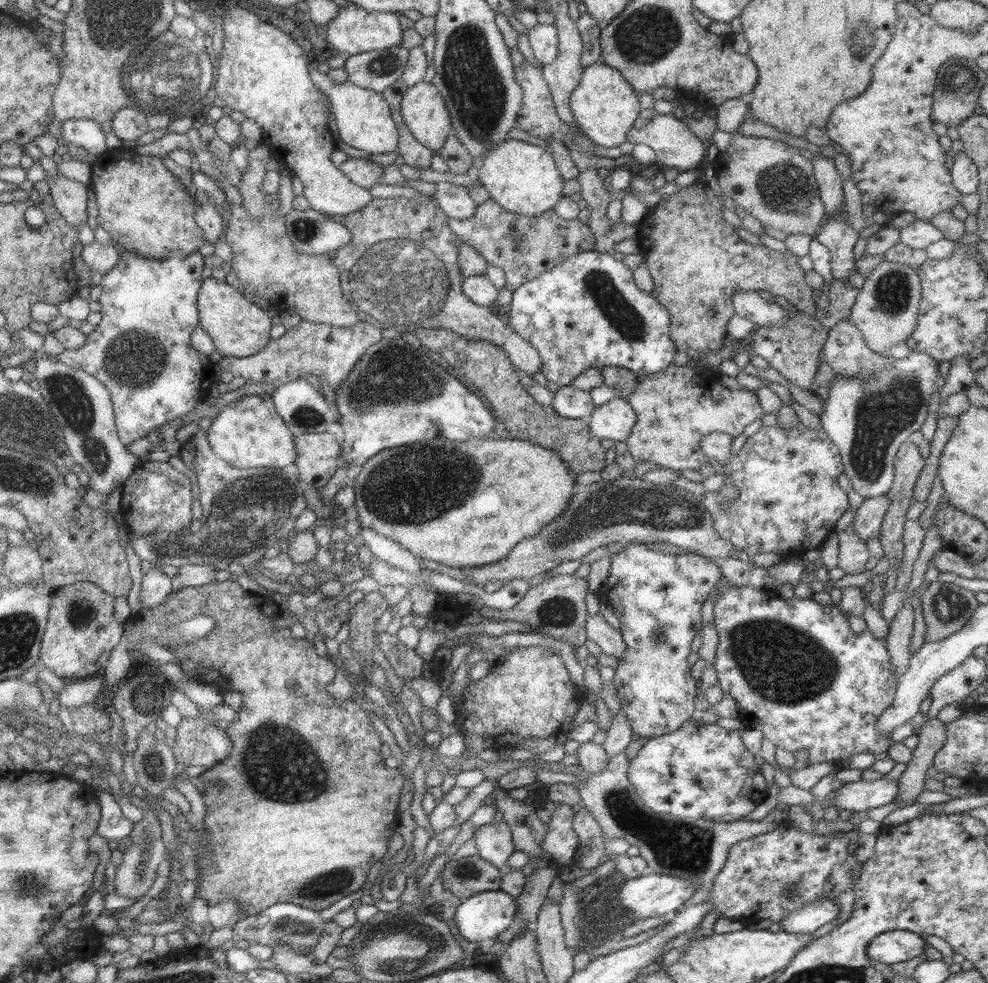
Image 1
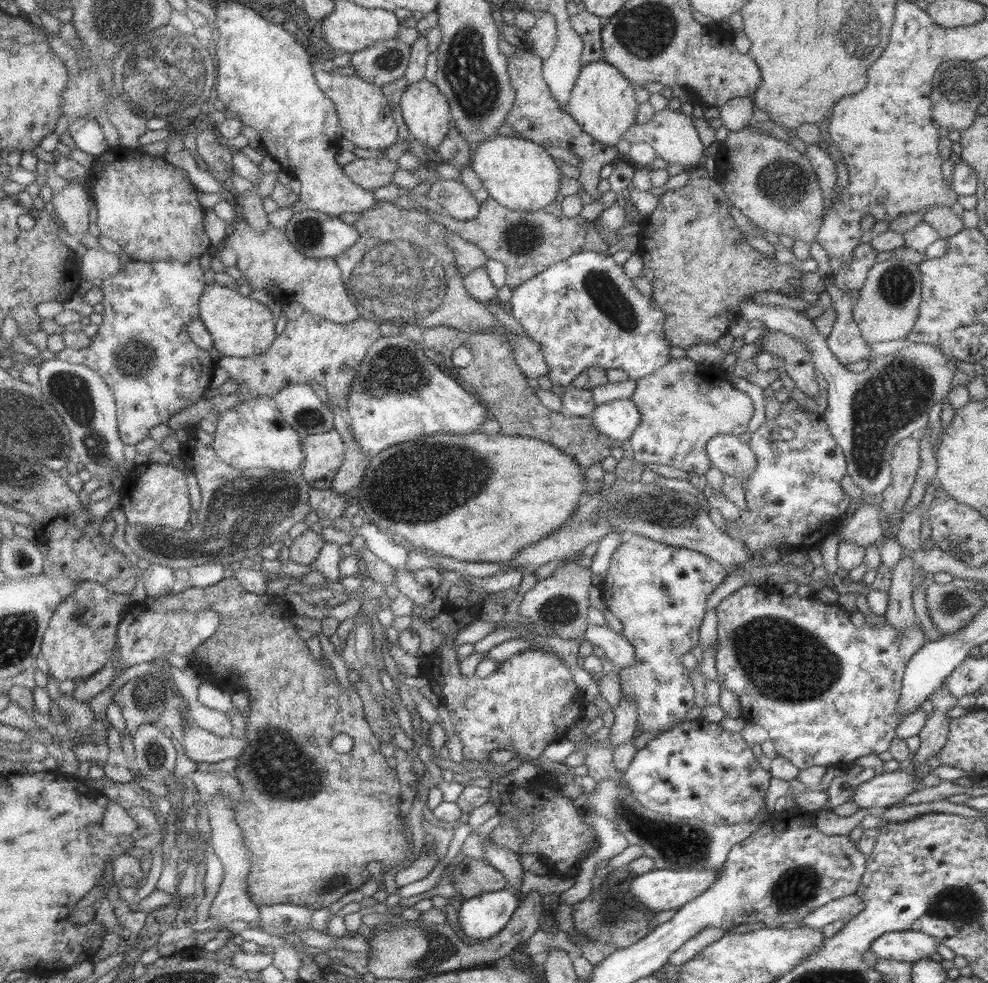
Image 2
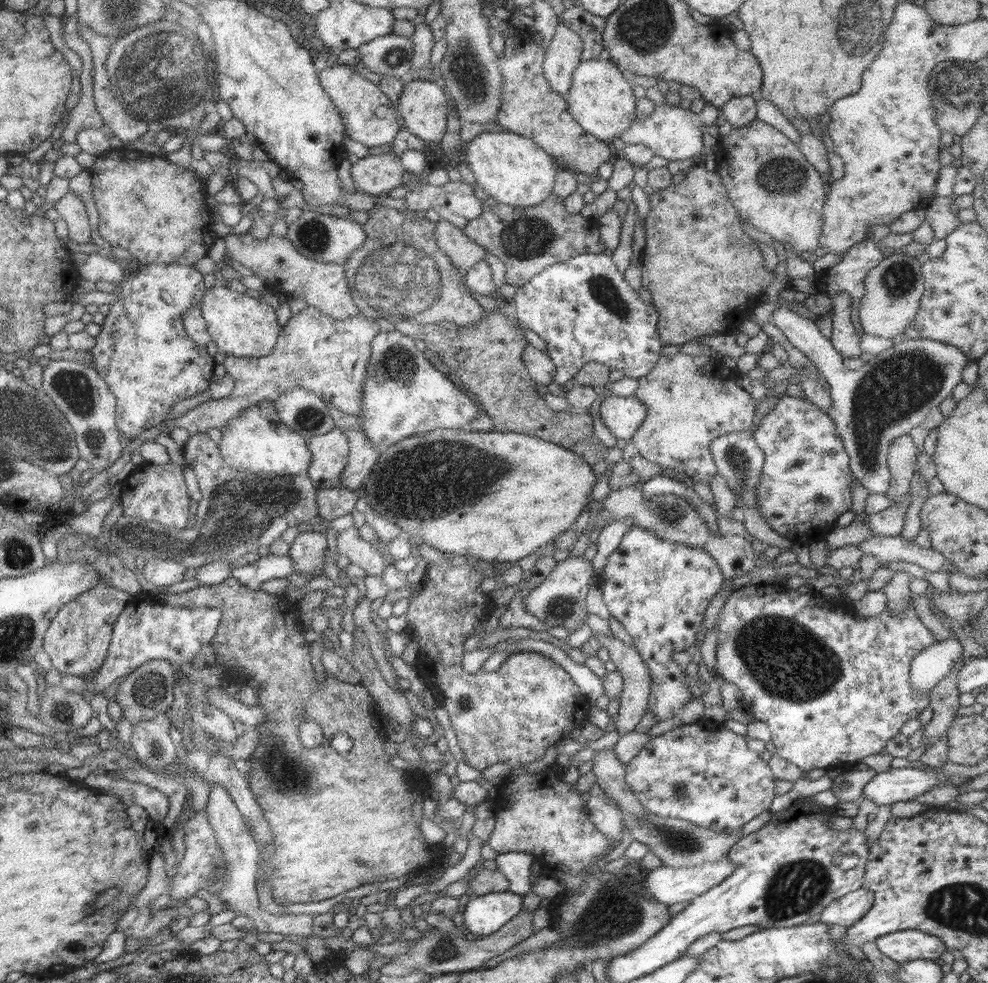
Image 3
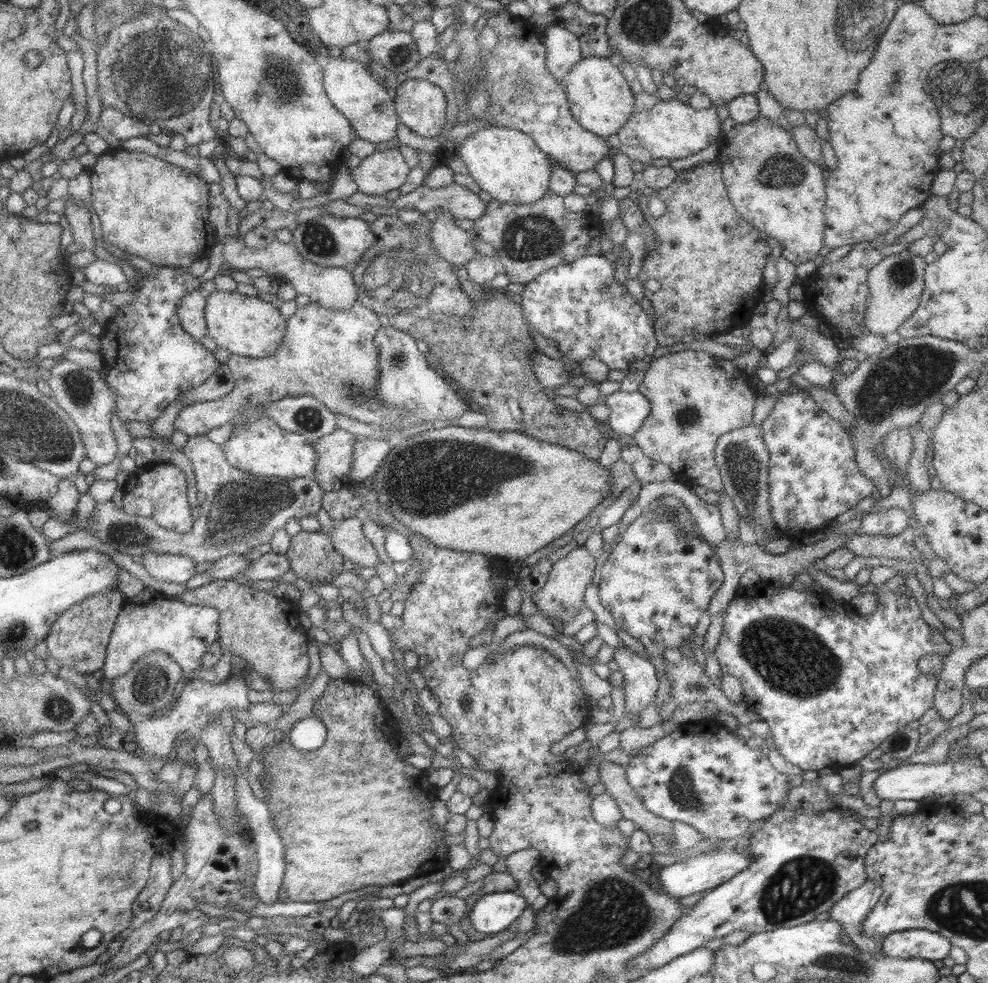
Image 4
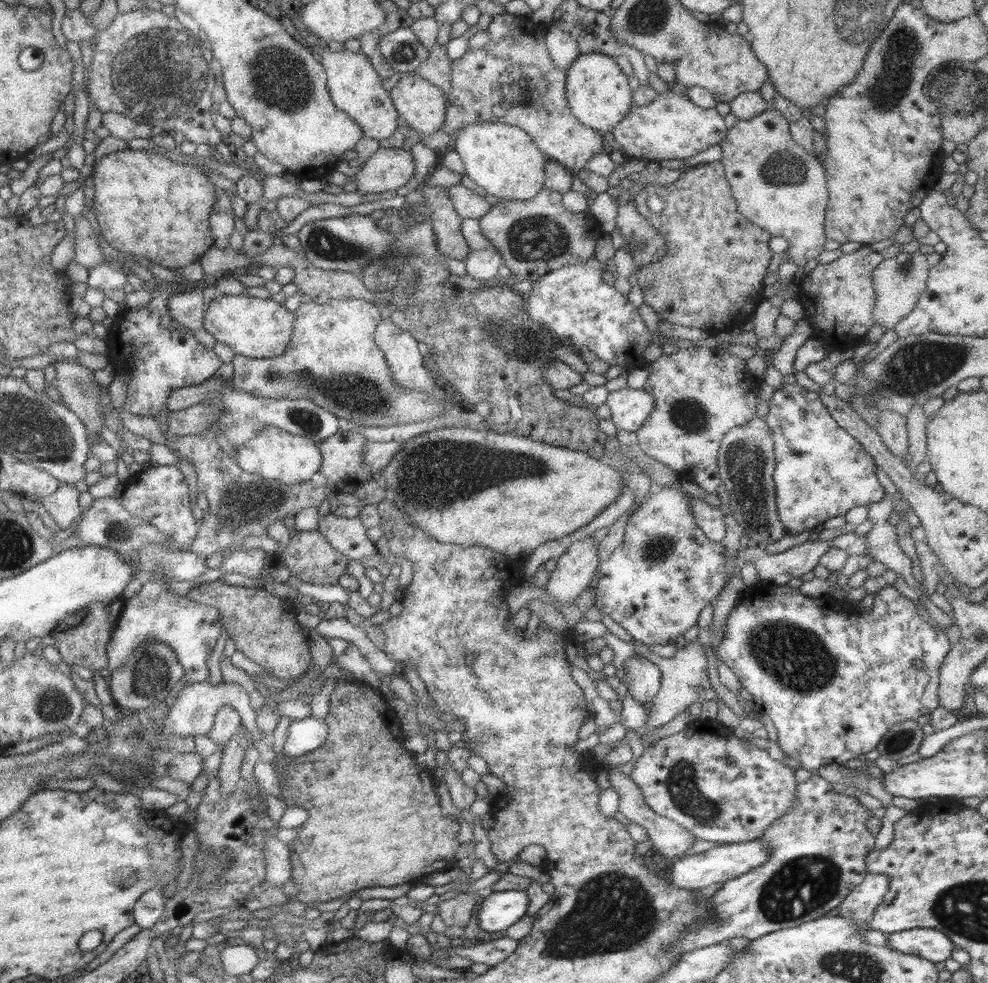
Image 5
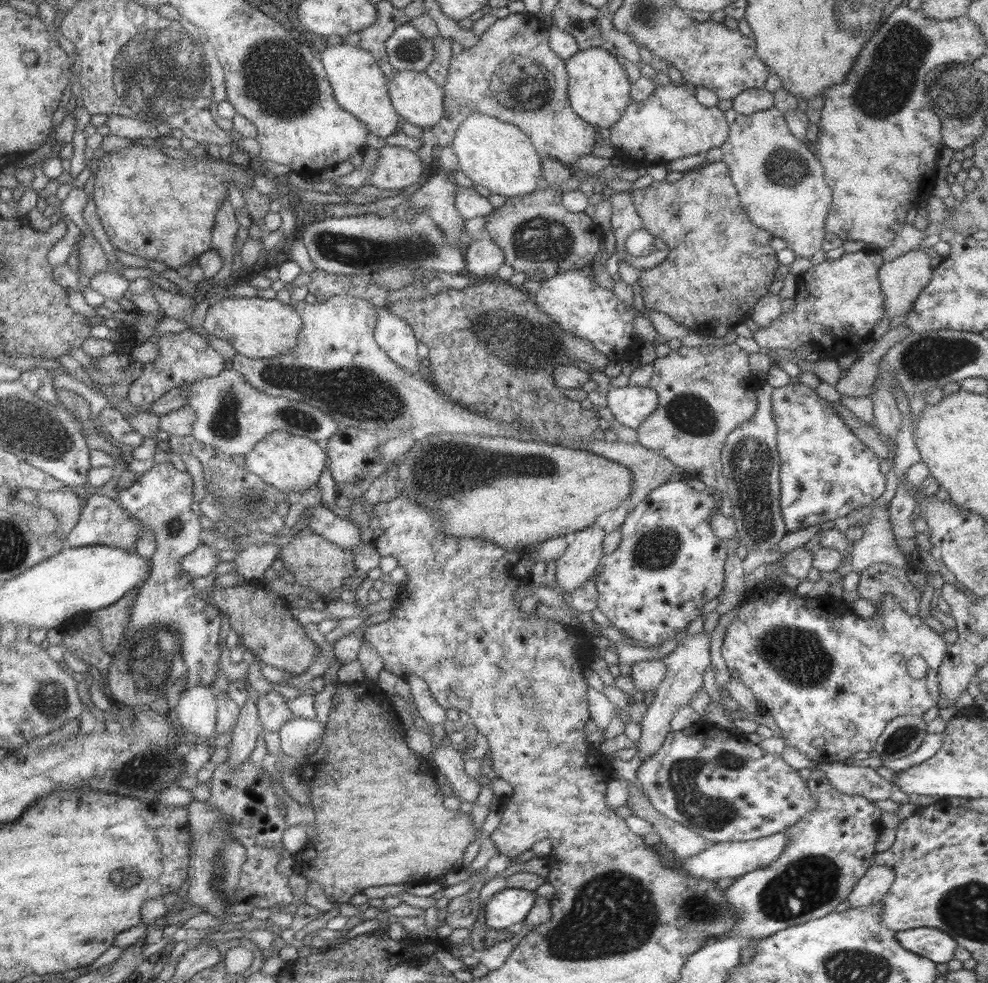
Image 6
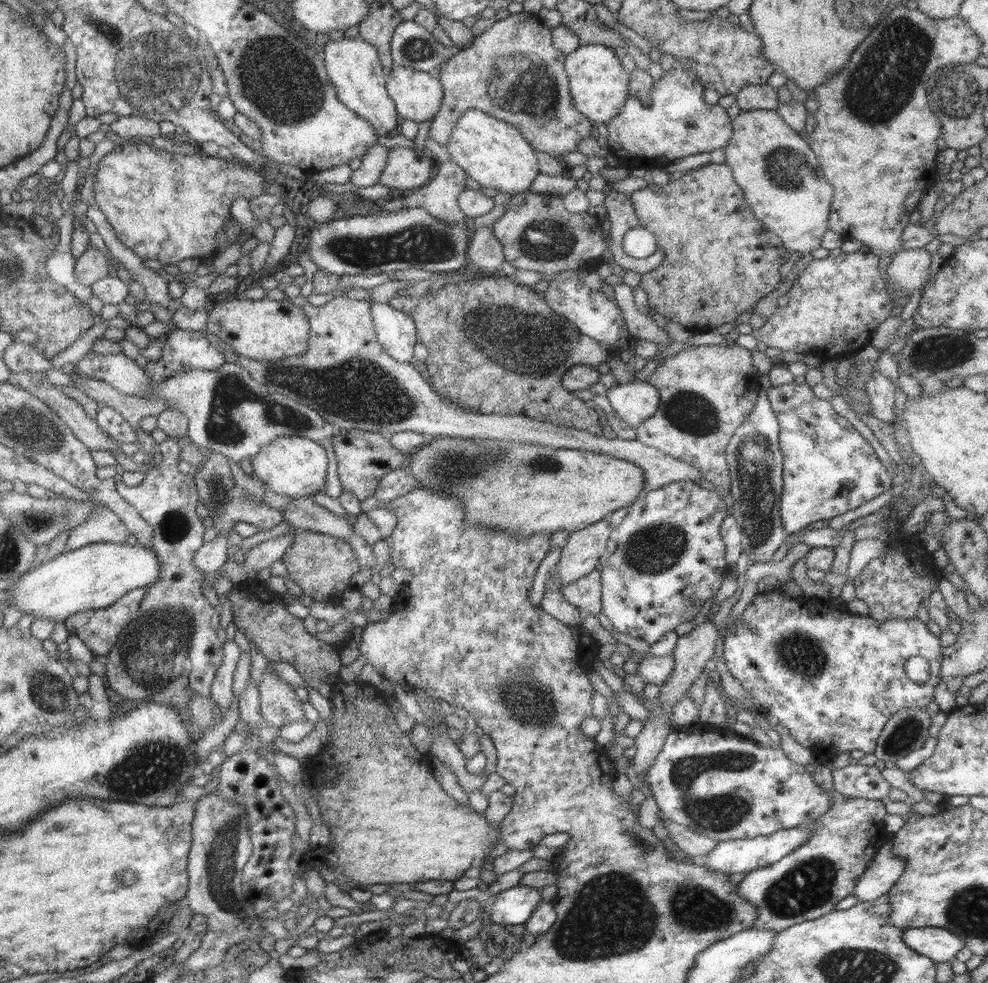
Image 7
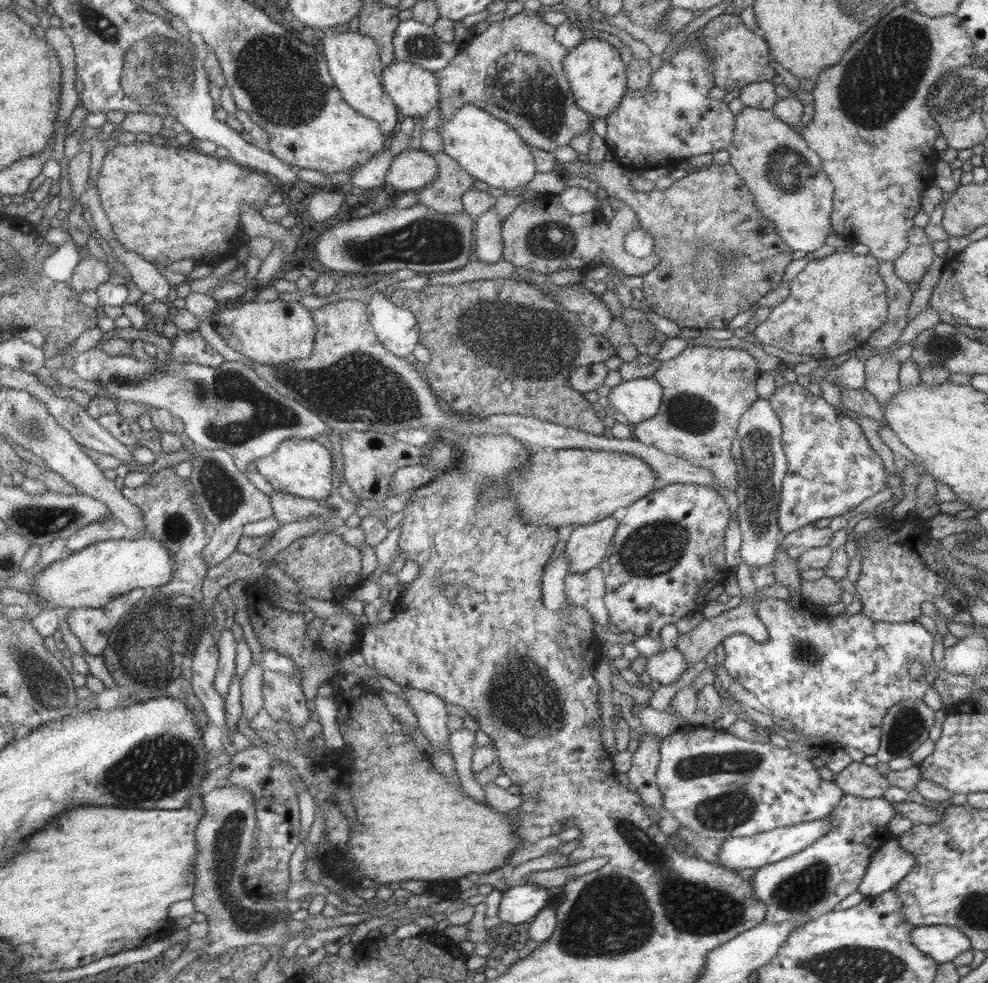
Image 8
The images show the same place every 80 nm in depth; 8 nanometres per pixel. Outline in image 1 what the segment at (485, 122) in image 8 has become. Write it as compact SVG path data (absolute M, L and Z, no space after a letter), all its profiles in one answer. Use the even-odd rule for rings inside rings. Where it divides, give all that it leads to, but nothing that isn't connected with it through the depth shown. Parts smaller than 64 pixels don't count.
M508 137L499 146L494 146L491 150L488 150L481 161L478 181L488 192L490 198L507 212L521 216L539 216L546 210L552 209L563 195L562 186L564 180L557 170L552 154L539 146Z

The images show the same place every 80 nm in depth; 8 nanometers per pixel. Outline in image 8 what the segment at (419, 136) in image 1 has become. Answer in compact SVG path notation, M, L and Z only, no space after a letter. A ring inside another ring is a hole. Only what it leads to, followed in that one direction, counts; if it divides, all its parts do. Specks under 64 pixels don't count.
M394 59L383 67L381 84L401 117L422 118L438 106L439 91L434 73Z

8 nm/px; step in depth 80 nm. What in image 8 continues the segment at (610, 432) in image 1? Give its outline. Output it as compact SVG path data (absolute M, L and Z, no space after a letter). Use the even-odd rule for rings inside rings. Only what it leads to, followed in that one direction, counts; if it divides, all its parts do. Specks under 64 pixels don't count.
M652 377L621 381L606 398L631 426L655 416L661 405L663 390Z

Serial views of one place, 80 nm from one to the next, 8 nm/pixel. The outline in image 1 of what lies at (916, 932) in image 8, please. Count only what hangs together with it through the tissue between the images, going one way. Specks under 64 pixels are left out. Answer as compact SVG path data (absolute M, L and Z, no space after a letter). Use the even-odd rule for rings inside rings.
M907 929L880 932L870 944L867 944L865 959L883 962L886 965L895 964L923 954L926 945L922 934Z

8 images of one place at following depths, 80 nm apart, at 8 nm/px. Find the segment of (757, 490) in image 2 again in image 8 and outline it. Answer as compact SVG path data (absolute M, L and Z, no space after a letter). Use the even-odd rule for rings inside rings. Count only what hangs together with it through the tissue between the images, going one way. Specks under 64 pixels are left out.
M797 383L775 388L768 402L781 425L781 446L786 456L786 474L780 488L780 531L793 532L822 518L847 514L863 500L885 488L887 473L861 428L823 398L811 395Z

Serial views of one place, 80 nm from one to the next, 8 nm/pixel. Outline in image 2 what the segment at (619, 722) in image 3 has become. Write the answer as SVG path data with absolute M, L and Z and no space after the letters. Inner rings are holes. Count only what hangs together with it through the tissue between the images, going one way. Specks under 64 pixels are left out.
M587 623L583 638L603 650L604 656L617 668L623 668L633 662L634 648L627 639L606 625ZM626 696L622 697L612 712L614 721L608 735L610 749L625 744L637 734L635 705Z

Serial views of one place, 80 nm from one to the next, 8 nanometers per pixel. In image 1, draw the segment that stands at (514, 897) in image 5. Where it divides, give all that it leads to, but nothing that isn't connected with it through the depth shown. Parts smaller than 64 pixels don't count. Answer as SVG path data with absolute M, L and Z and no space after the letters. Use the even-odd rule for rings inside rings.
M501 890L477 892L461 900L454 913L459 934L482 946L499 937L513 922L515 899Z

